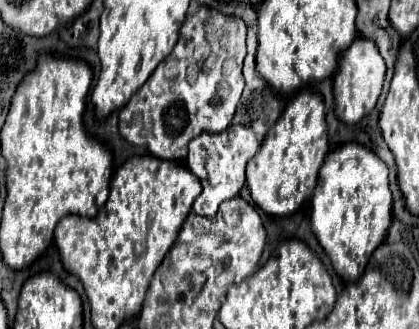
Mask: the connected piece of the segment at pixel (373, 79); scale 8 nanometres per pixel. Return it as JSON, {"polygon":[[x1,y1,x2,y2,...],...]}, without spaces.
{"polygon":[[358,37,346,51,342,51,342,59,338,59,338,71,334,73,336,115,340,121,354,125,374,109,382,91,384,73,386,73,386,63,380,57,380,51,372,39]]}

